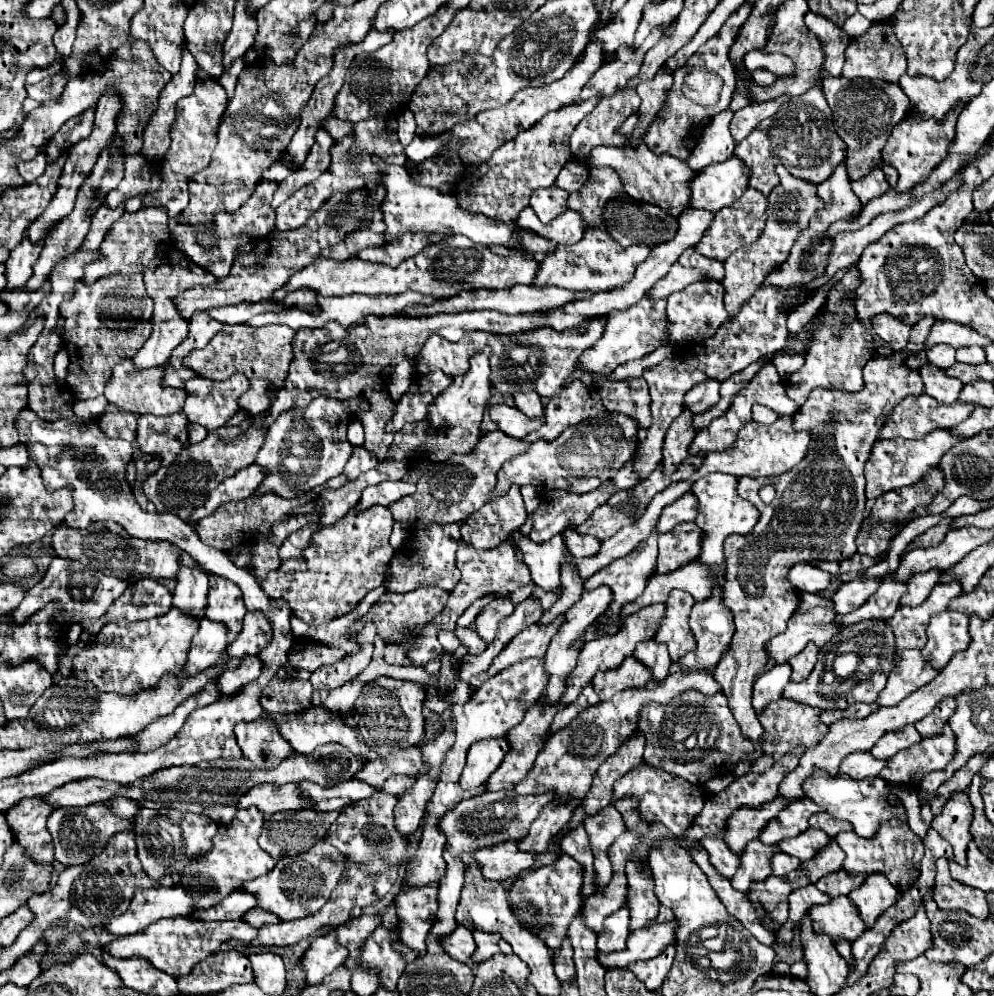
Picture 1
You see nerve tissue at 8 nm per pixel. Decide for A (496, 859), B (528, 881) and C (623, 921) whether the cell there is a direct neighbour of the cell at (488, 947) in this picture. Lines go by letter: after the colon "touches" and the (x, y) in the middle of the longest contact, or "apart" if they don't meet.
A: apart
B: apart
C: apart

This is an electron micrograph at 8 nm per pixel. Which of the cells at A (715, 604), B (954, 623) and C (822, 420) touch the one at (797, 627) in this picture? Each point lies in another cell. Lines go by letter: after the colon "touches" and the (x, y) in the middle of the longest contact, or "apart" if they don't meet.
A: apart
B: apart
C: touches (778, 634)

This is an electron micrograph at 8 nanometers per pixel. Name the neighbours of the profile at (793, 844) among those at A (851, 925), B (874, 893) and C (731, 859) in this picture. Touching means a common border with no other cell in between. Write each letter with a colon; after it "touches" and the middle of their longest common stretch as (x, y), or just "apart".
A: apart
B: apart
C: apart

